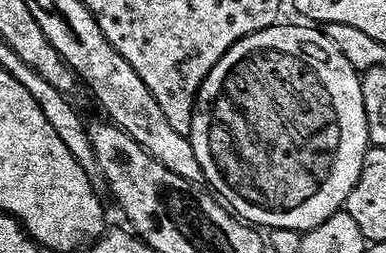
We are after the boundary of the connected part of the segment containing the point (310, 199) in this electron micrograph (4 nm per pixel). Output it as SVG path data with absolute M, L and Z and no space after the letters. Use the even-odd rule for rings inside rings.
M276 22L265 30L241 38L215 63L213 70L209 70L209 74L203 80L203 85L199 88L199 95L195 97L195 113L189 139L193 146L193 154L197 154L197 162L201 162L203 180L210 185L214 195L234 215L263 230L288 228L302 234L313 226L325 222L325 218L329 218L346 205L347 196L353 190L353 186L361 174L361 162L369 147L369 141L360 73L356 72L353 66L349 66L345 54L341 54L341 50L337 50L337 46L333 46L333 42L329 42L329 38L318 27L308 26L303 22L298 22L299 24L283 23Z

